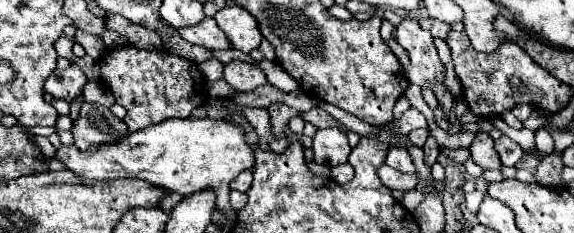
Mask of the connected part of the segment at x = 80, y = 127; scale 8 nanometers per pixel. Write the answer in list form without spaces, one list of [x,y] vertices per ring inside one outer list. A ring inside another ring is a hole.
[[[85,102],[81,106],[79,118],[73,122],[73,144],[79,150],[87,150],[91,144],[103,144],[103,142],[115,142],[123,136],[127,136],[127,124],[111,114],[109,108],[103,108],[99,104]]]

